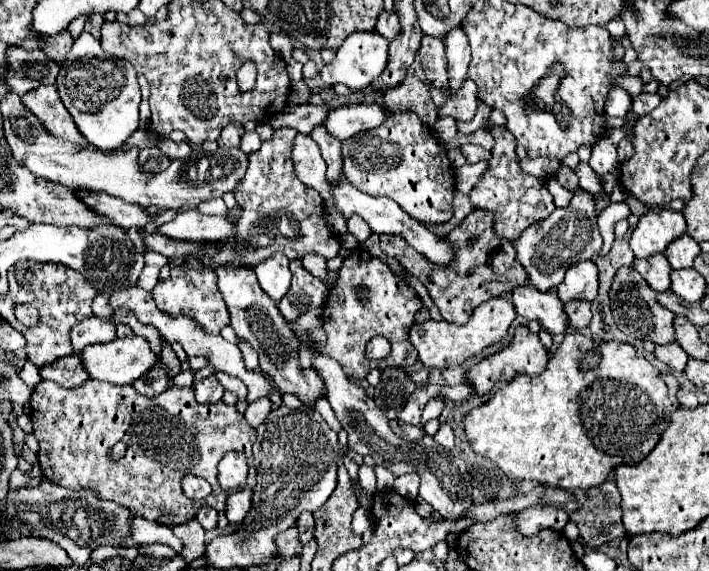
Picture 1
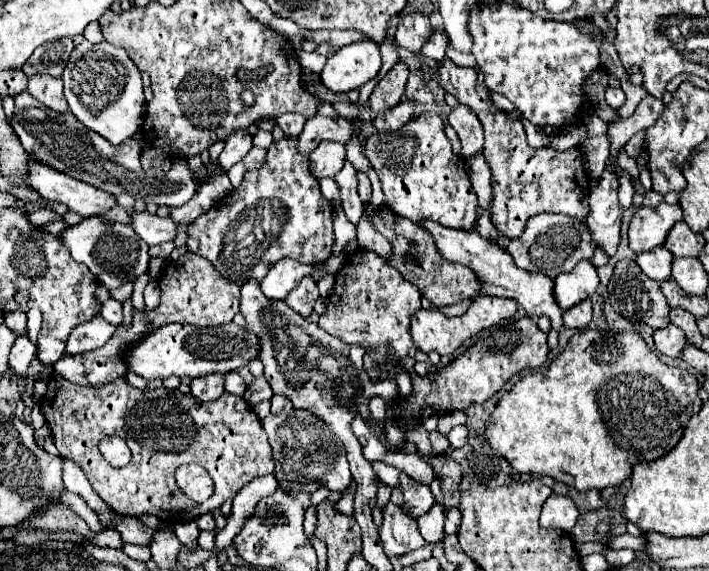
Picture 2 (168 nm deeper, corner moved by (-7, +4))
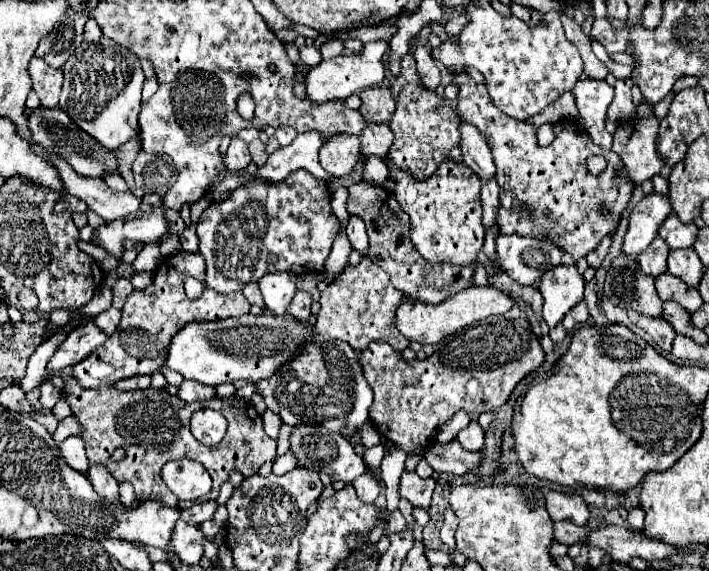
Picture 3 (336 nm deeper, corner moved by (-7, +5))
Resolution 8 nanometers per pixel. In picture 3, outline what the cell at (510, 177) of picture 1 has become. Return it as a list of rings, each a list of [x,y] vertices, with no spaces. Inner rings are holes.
[[[457,72],[453,82],[459,86],[457,114],[481,130],[493,152],[497,166],[495,178],[501,188],[497,210],[499,232],[537,238],[551,236],[551,240],[557,246],[563,246],[575,262],[587,256],[605,234],[615,230],[619,216],[631,198],[633,182],[627,178],[615,152],[593,144],[591,136],[577,130],[571,120],[553,122],[555,140],[547,148],[541,148],[535,136],[537,128],[503,114],[491,102],[485,84],[473,82],[467,72]],[[589,156],[603,156],[607,168],[597,176],[591,174],[587,170]],[[615,170],[621,170],[621,176],[615,176]],[[599,206],[611,206],[611,214],[601,216]]]

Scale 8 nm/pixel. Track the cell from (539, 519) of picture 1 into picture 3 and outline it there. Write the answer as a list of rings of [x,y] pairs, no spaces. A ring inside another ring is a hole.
[[[549,490],[545,494],[547,500],[547,512],[553,522],[573,522],[573,524],[587,524],[589,520],[589,508],[585,500],[577,494],[563,494],[563,492],[553,492]]]

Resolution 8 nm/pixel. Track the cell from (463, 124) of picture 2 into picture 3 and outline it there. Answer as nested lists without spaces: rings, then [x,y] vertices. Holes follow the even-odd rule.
[[[461,120],[461,126],[459,126],[459,132],[461,132],[461,152],[463,152],[463,162],[475,170],[475,174],[479,174],[481,180],[489,180],[495,176],[495,164],[493,164],[493,156],[491,156],[491,150],[487,146],[487,142],[483,140],[481,132]]]

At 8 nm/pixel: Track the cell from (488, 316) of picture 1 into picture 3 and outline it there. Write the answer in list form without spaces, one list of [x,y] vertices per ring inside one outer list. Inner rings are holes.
[[[469,286],[469,288],[461,290],[459,294],[453,294],[451,298],[447,298],[441,304],[425,304],[419,300],[405,300],[397,308],[397,328],[403,336],[419,342],[421,346],[423,344],[437,344],[443,338],[453,336],[459,330],[469,328],[471,324],[475,324],[483,318],[509,312],[513,304],[515,304],[515,300],[511,300],[507,294],[501,294],[493,286]]]

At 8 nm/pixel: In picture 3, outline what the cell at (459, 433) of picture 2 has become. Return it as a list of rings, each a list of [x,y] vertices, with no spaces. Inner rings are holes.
[[[471,422],[467,428],[463,428],[457,434],[457,440],[461,442],[463,448],[467,448],[471,452],[477,452],[483,446],[483,428],[477,422]]]

